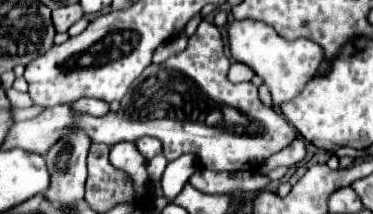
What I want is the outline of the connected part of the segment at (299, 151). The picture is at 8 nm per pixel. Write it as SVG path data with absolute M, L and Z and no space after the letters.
M296 138L292 140L286 148L282 148L280 152L276 152L274 156L270 156L262 168L260 168L260 174L266 174L268 170L276 168L276 166L292 166L292 164L298 164L302 162L306 156L306 148L304 148L304 140L302 138Z

